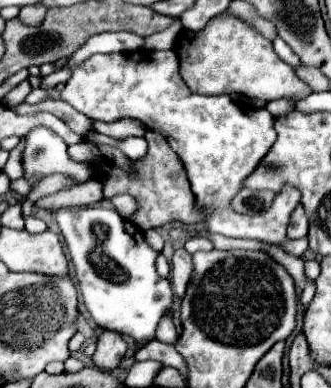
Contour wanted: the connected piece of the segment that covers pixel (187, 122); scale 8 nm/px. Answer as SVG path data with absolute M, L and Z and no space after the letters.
M142 49L136 53L92 55L72 71L72 77L62 91L54 87L38 87L32 89L24 101L34 105L42 99L66 101L94 121L112 123L126 117L138 119L146 129L164 135L172 151L182 159L198 203L210 211L204 221L208 231L222 233L226 237L266 241L296 257L308 249L307 237L292 241L287 235L291 213L301 198L296 188L290 185L284 187L275 196L269 210L258 215L234 213L230 209L230 199L240 191L242 181L254 171L268 147L274 145L274 117L266 109L234 103L228 95L204 97L192 93L178 73L178 55L174 51Z

